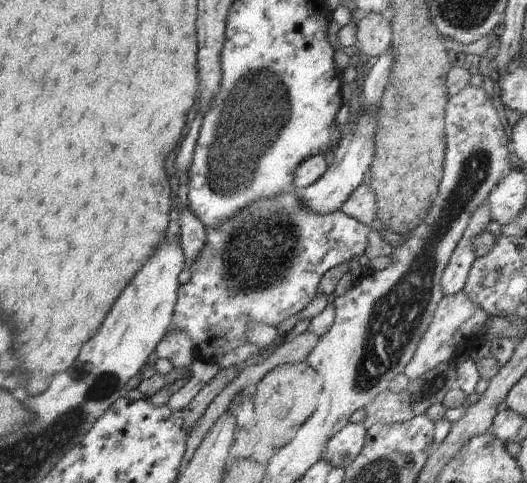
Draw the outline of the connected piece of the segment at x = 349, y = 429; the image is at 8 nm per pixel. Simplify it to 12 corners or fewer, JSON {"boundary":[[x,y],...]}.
{"boundary":[[349,423],[328,441],[323,460],[348,467],[362,451],[362,423]]}

